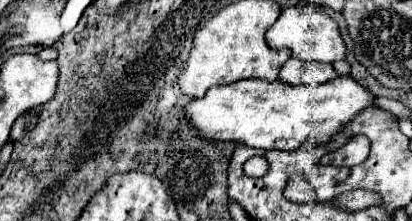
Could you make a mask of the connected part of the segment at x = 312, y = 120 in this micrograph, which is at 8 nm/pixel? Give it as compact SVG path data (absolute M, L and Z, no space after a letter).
M338 76L332 82L320 84L320 86L286 86L280 80L266 82L266 80L238 80L234 84L224 86L212 86L204 98L192 100L186 106L182 106L182 114L188 118L190 126L198 132L202 140L208 142L234 142L234 144L246 144L250 148L262 148L262 150L296 150L304 140L316 138L318 144L326 144L336 132L342 130L346 122L350 122L360 110L366 106L372 106L374 94L360 86L350 76Z

